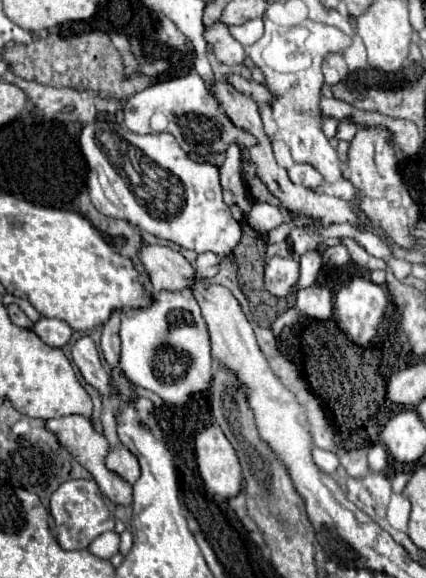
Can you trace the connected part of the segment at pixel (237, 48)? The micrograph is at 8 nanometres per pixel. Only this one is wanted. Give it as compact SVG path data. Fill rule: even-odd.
M218 23L218 27L208 27L204 31L206 43L214 47L214 55L218 57L218 61L226 63L226 65L236 65L236 63L244 63L246 59L246 51L244 47L228 33L226 25Z

